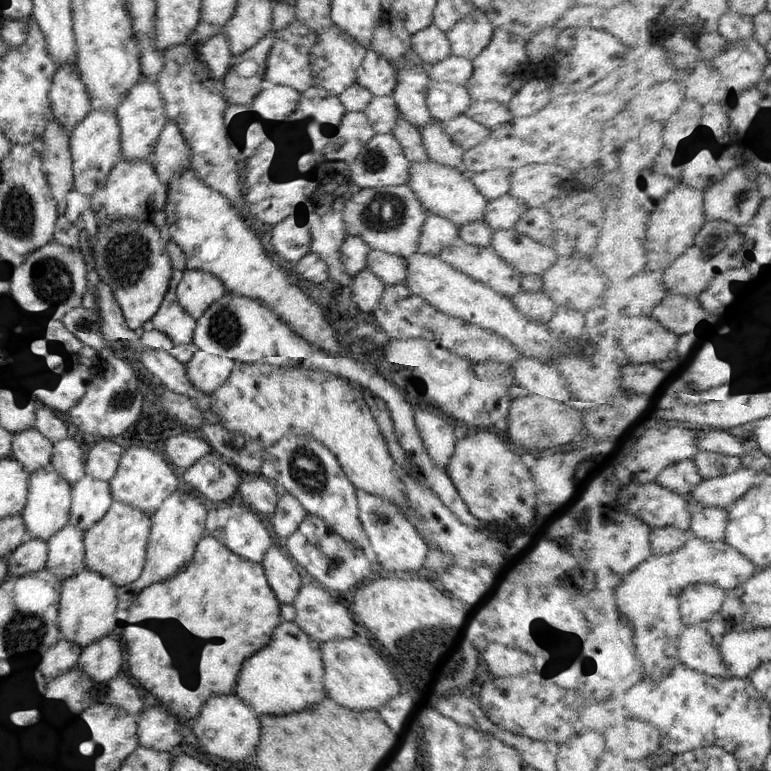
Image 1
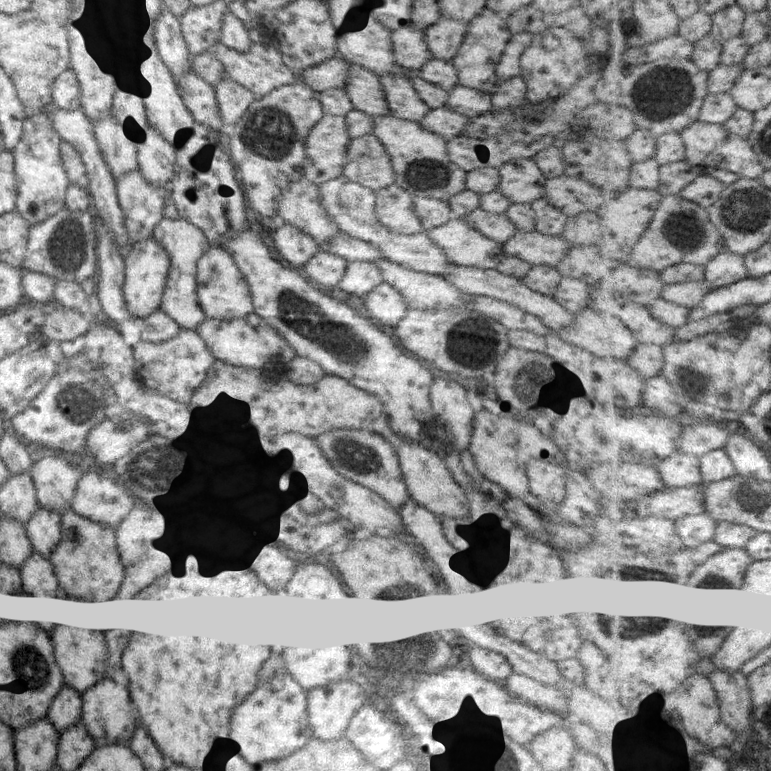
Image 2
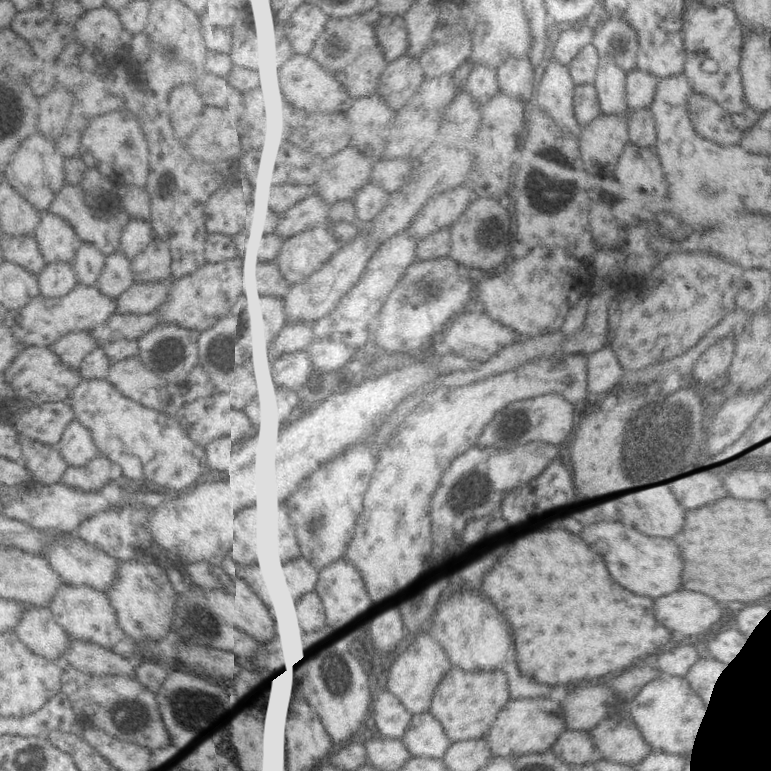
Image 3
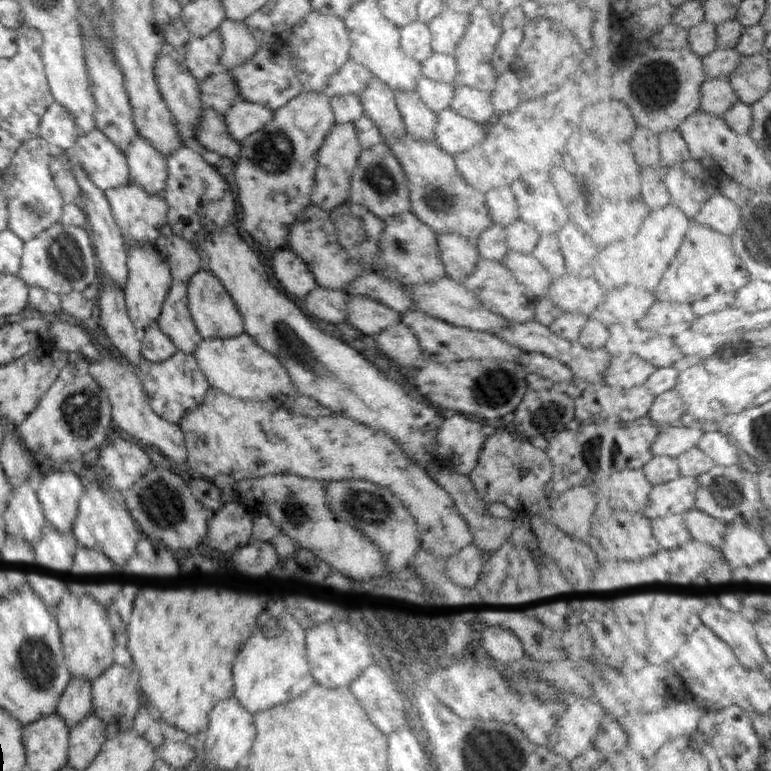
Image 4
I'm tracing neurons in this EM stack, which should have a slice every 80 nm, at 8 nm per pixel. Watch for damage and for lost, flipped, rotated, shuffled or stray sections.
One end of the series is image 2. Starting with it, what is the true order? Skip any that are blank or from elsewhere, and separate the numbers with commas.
2, 4, 3, 1

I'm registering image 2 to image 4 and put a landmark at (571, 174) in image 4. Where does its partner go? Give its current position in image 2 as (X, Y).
(562, 158)

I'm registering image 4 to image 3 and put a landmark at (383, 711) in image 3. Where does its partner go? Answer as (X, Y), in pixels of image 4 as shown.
(62, 473)

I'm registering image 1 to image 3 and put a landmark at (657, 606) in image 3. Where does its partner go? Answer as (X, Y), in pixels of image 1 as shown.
(227, 706)

